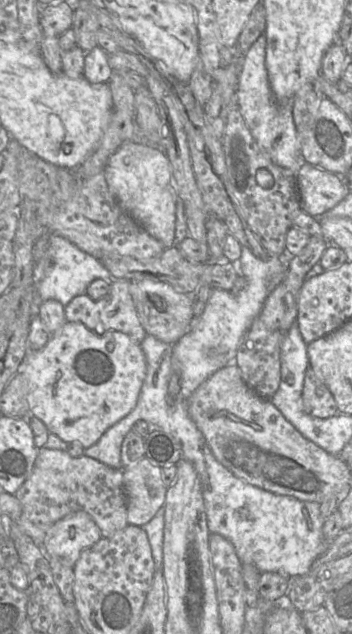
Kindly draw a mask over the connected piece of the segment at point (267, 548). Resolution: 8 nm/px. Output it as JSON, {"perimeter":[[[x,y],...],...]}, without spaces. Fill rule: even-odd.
{"perimeter":[[[200,430],[199,433],[203,439],[203,447],[194,453],[190,445],[182,442],[182,458],[193,464],[200,479],[210,533],[227,538],[233,544],[242,563],[252,564],[261,573],[277,572],[288,577],[308,573],[314,561],[329,546],[322,532],[324,520],[321,517],[320,504],[275,494],[236,477],[217,461]]]}

